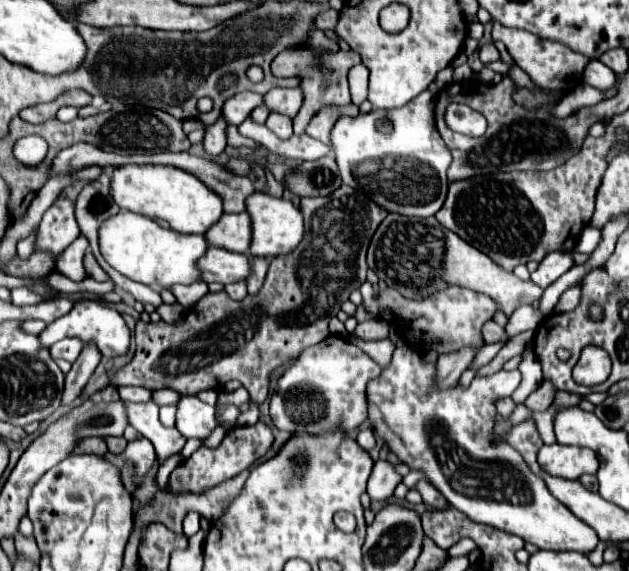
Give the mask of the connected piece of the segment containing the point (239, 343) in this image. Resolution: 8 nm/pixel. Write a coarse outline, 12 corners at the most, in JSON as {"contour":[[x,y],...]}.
{"contour":[[340,186],[258,294],[138,322],[114,386],[252,402],[326,340],[388,216]]}

